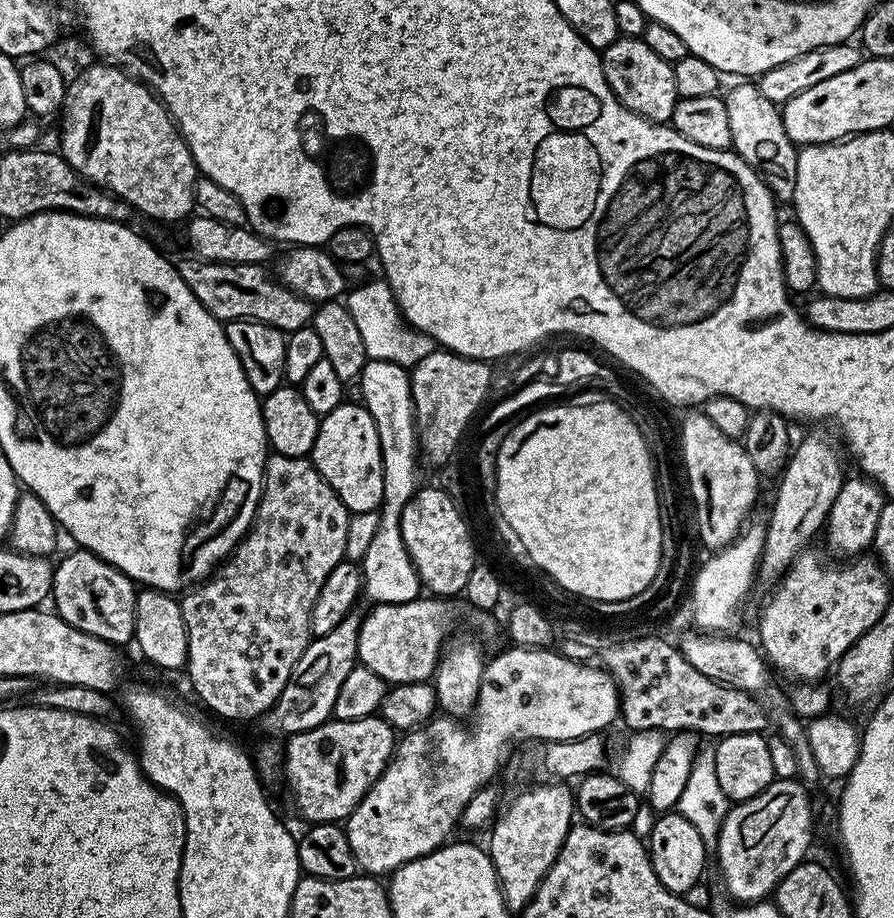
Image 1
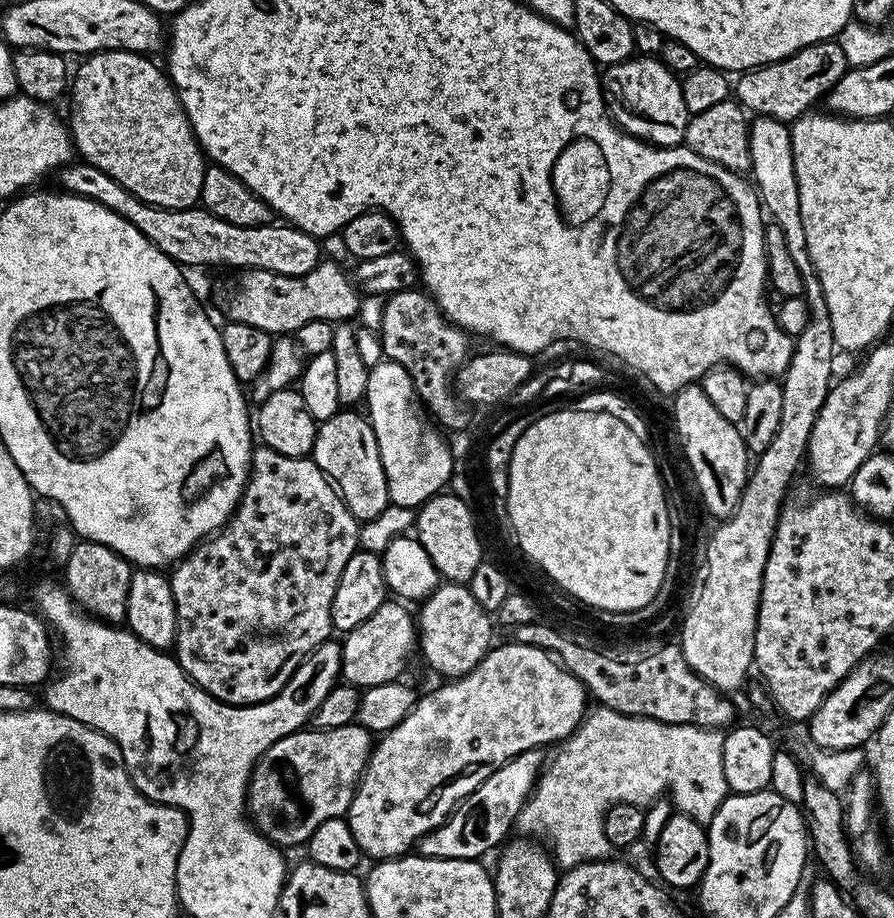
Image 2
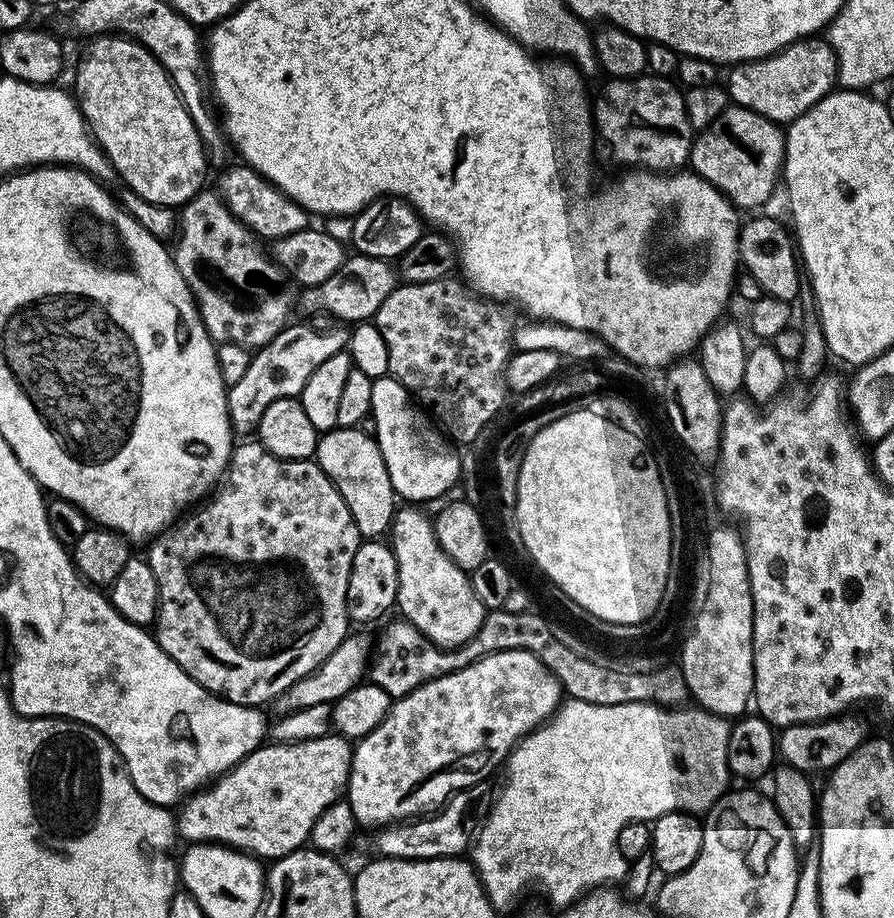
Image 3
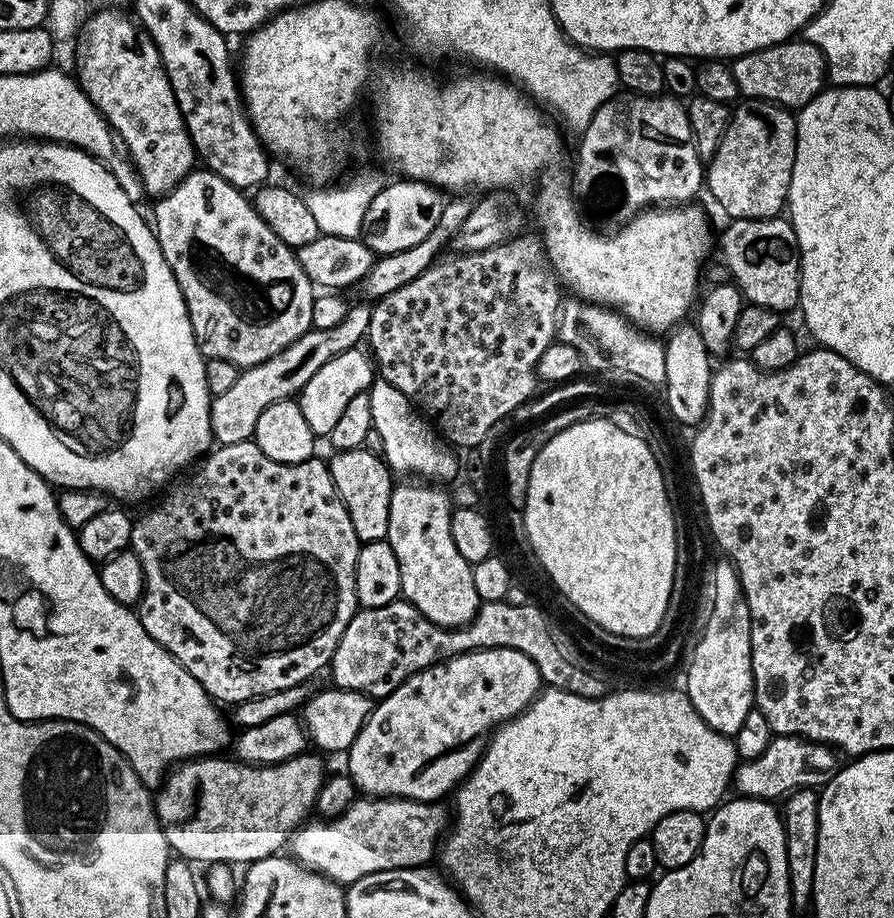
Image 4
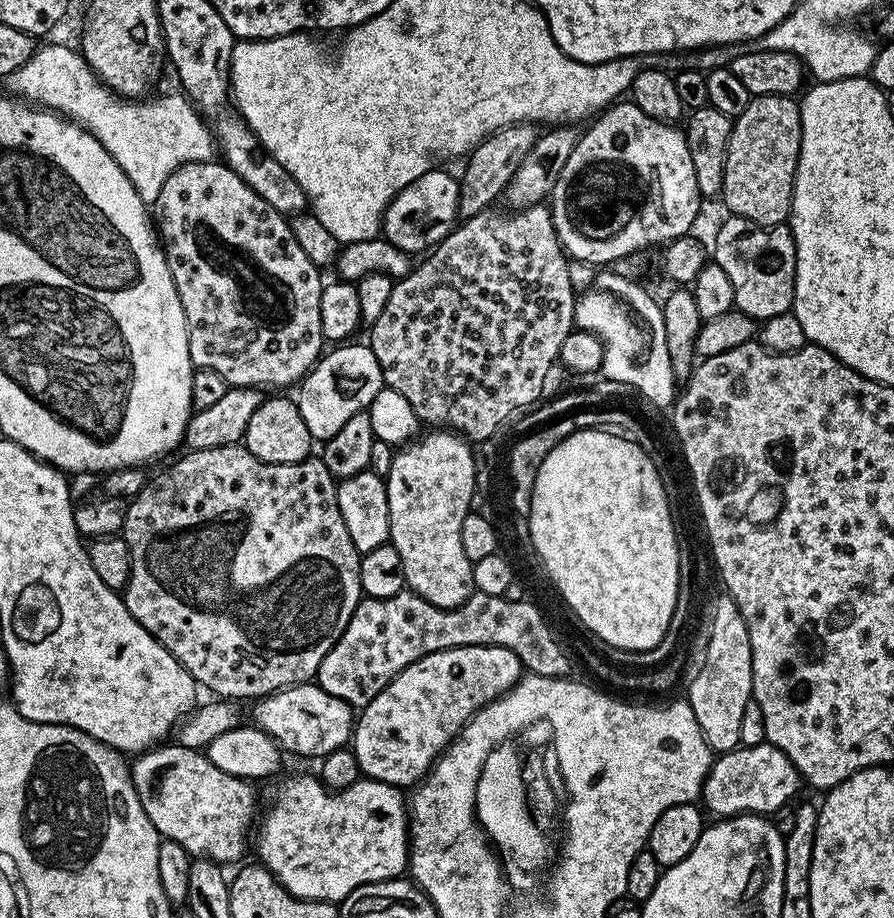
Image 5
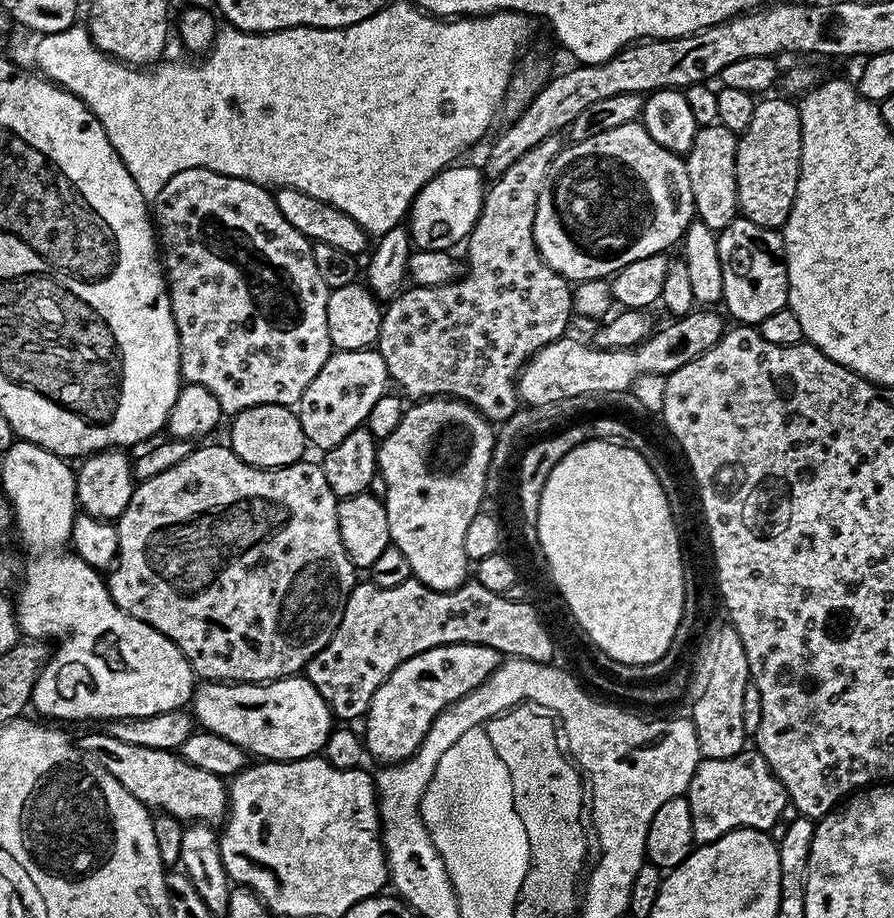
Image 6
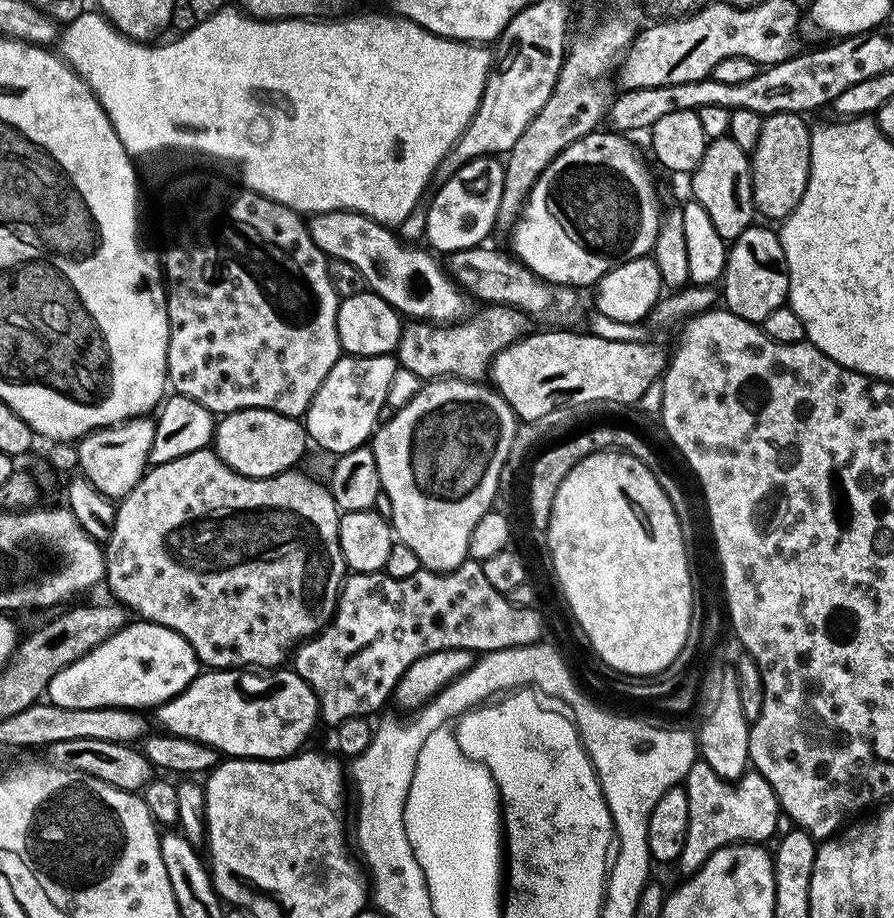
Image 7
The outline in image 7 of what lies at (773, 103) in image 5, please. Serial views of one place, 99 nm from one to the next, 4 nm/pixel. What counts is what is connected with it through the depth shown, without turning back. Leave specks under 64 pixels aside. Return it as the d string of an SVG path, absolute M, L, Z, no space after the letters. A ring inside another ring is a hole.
M783 112L764 117L762 134L758 134L752 161L752 189L757 213L768 220L782 222L802 202L806 182L810 178L810 142L812 128L798 112Z

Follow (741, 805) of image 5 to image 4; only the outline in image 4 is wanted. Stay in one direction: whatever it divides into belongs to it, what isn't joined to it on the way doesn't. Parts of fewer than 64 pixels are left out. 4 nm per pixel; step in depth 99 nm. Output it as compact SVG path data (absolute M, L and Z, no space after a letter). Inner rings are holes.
M773 735L770 746L766 746L758 758L737 763L734 788L740 791L737 793L741 797L769 802L776 802L776 799L779 801L785 794L797 792L799 788L819 790L830 782L836 771L836 756L837 749L831 744L816 744L801 736Z

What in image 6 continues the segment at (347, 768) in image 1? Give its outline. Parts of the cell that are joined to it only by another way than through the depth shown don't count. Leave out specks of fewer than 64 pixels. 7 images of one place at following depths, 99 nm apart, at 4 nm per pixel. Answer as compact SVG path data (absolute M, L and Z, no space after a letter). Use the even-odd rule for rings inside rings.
M100 732L79 737L78 747L81 753L89 756L98 766L102 766L102 770L114 774L114 778L118 778L118 782L122 782L122 786L126 786L126 790L130 790L130 794L134 794L134 798L138 798L138 802L142 802L145 808L159 810L163 815L173 816L182 822L209 826L219 825L225 819L229 785L221 777L210 774L210 770L198 770L198 766L190 766L190 762L186 762L183 756L175 751L150 750L150 746L130 746L130 742L118 742L118 738Z

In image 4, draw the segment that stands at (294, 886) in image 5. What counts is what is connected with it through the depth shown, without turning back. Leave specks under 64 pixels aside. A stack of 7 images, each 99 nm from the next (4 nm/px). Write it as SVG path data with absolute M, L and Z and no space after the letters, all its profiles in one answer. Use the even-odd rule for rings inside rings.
M357 798L340 816L335 816L332 820L316 818L301 824L292 833L290 852L301 864L305 864L313 872L330 877L341 886L353 884L358 878L366 878L366 874L378 874L382 870L419 868L427 865L431 856L433 859L437 855L438 845L449 827L450 812L442 805L440 802L422 800Z

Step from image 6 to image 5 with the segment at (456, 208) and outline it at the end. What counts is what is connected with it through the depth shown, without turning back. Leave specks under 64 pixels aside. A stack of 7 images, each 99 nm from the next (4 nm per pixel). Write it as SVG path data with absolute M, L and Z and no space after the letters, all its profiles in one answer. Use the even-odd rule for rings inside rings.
M433 170L422 174L410 186L406 186L390 202L384 212L382 225L383 239L395 248L401 248L409 254L427 253L441 244L452 233L458 223L460 181L448 172Z

